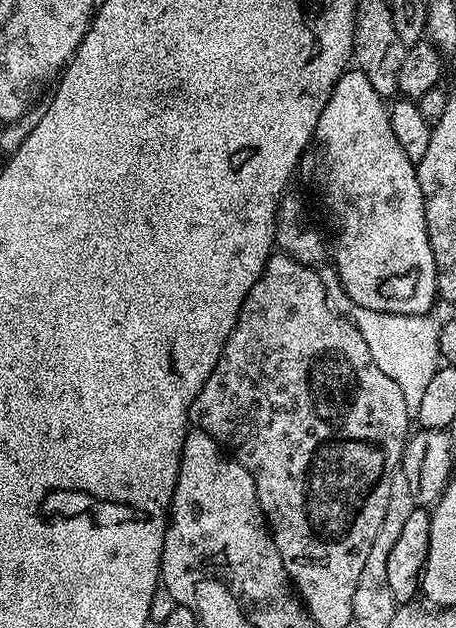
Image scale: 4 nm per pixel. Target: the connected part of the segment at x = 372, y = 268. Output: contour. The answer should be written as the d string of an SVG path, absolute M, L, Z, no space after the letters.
M349 68L344 75L334 84L334 92L330 100L326 100L326 108L322 108L322 116L316 125L314 135L314 149L312 154L312 178L316 181L316 186L320 189L320 194L324 197L324 206L328 209L330 217L336 221L336 243L331 243L330 258L336 261L334 273L340 279L340 285L344 288L347 301L353 307L361 306L374 312L394 312L395 314L426 314L433 309L432 305L438 302L438 291L436 289L436 265L434 264L434 252L430 248L430 236L426 228L426 212L424 211L424 197L422 188L418 184L416 175L416 163L402 152L402 144L398 144L397 137L394 136L394 128L390 128L390 116L388 115L390 106L381 94L374 92L374 84L366 80L362 71Z

